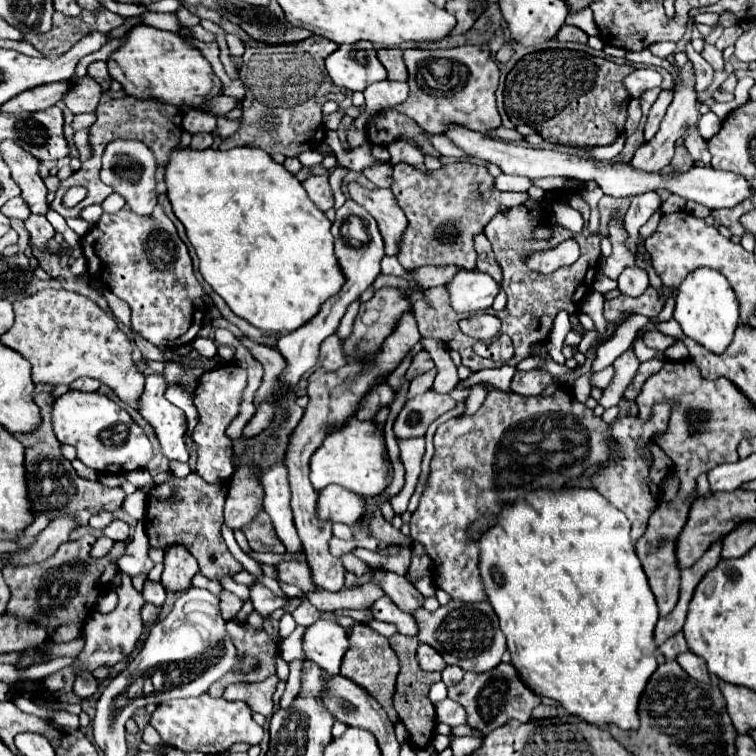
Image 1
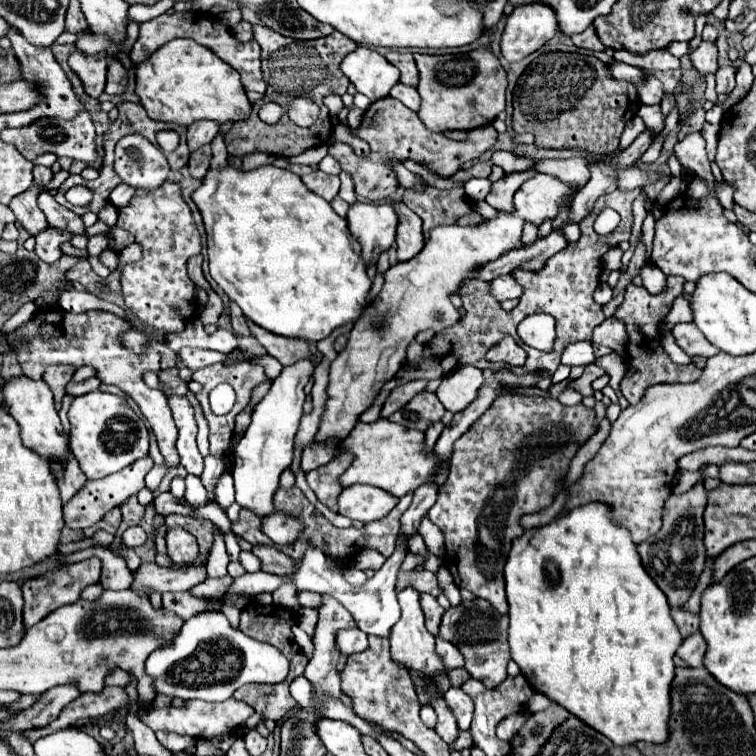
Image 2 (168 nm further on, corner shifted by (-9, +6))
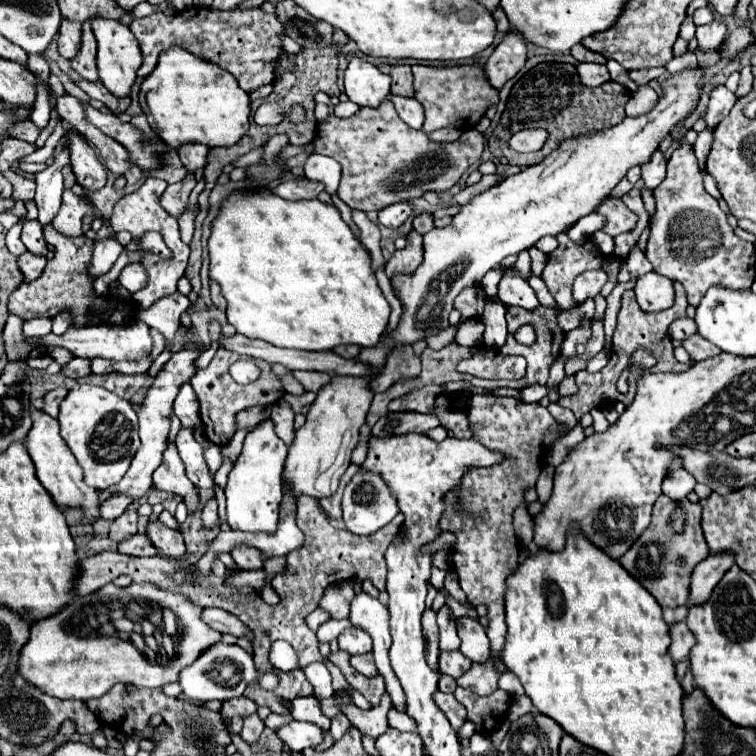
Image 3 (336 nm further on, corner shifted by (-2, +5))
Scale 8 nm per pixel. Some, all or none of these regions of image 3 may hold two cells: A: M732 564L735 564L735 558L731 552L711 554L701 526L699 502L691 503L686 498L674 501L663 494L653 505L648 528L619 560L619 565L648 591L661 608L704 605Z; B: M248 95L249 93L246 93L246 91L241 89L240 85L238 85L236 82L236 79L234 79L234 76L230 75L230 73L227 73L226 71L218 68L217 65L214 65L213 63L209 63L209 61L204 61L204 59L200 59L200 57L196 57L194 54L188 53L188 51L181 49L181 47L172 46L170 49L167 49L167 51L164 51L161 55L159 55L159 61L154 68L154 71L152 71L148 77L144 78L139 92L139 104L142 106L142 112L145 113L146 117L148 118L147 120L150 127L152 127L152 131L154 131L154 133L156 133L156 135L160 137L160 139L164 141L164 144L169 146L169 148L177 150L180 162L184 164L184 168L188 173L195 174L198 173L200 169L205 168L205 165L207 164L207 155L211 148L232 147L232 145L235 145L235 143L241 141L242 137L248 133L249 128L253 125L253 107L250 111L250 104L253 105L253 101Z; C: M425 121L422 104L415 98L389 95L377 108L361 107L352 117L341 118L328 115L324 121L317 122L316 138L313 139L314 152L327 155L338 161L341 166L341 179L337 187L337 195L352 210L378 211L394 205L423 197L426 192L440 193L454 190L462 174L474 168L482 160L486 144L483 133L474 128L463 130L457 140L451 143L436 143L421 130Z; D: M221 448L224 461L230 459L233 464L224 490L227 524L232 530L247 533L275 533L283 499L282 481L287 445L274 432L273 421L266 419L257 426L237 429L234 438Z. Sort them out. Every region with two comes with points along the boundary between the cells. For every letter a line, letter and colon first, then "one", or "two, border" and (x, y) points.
A: two, border (711, 554), (691, 571), (687, 605)
B: two, border (209, 149), (204, 144), (188, 142), (177, 150)
C: two, border (387, 99), (391, 101), (397, 114), (409, 126), (420, 130)
D: two, border (255, 426), (244, 437), (239, 455), (232, 463)

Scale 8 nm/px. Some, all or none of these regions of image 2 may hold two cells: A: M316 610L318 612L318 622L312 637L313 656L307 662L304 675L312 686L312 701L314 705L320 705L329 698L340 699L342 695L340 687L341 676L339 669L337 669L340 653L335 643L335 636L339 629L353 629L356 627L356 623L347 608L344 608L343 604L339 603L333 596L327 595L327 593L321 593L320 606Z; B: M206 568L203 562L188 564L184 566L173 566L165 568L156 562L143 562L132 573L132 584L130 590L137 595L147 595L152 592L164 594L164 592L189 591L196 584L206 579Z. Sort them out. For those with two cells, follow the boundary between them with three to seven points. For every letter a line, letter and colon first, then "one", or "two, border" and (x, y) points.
A: one
B: one

